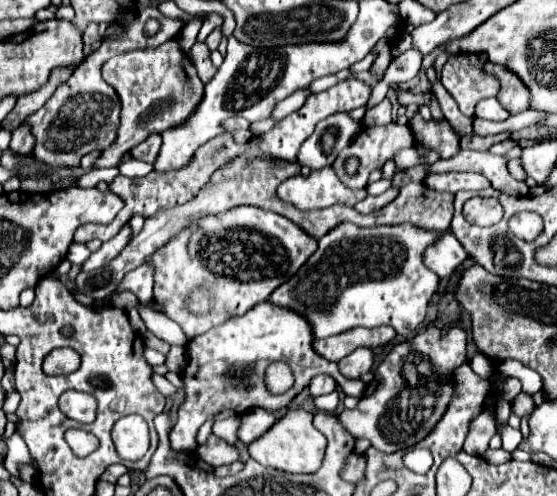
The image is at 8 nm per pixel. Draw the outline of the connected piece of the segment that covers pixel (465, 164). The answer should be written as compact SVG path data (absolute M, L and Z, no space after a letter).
M462 150L458 156L450 160L434 162L428 172L478 172L484 174L492 186L508 196L526 196L528 186L526 182L518 182L508 174L506 168L508 160L504 156L494 156L490 152L472 152Z

